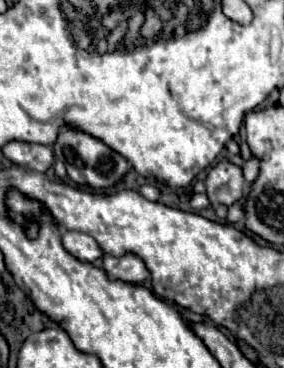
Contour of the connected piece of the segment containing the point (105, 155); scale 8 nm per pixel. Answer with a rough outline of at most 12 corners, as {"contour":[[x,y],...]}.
{"contour":[[63,128],[53,144],[75,184],[113,188],[131,168],[101,140]]}

